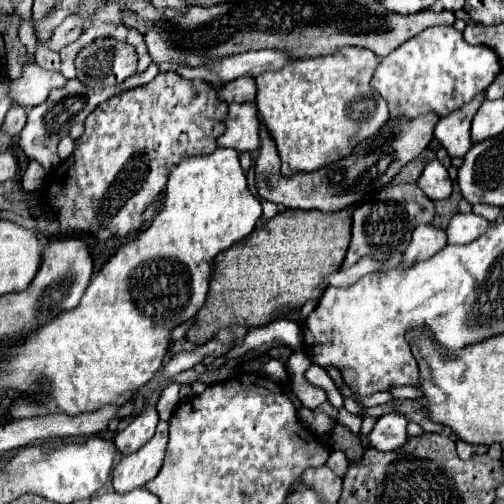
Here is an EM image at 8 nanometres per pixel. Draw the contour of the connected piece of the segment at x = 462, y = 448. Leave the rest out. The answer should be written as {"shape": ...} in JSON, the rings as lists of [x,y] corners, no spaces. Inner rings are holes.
{"shape":[[[458,441],[458,457],[460,459],[470,459],[472,455],[478,455],[478,453],[486,453],[488,447],[486,445],[470,445],[466,441]]]}

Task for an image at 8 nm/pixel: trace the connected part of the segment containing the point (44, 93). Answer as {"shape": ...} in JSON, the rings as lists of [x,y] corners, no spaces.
{"shape":[[[26,63],[24,73],[20,79],[12,81],[10,85],[10,97],[18,105],[36,107],[44,103],[44,99],[50,95],[50,91],[64,87],[68,77],[64,77],[60,71],[48,71],[40,69],[36,63]]]}

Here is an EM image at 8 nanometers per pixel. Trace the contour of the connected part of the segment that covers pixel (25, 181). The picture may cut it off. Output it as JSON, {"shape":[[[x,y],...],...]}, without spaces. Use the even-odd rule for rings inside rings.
{"shape":[[[30,161],[24,177],[22,177],[22,187],[26,191],[38,191],[44,183],[44,169],[36,161]]]}

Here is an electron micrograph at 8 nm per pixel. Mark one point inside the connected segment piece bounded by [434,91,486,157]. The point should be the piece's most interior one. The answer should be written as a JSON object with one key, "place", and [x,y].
{"place":[453,131]}

